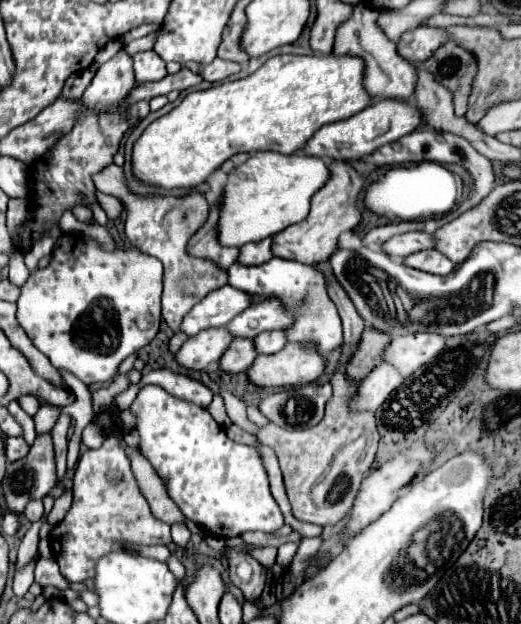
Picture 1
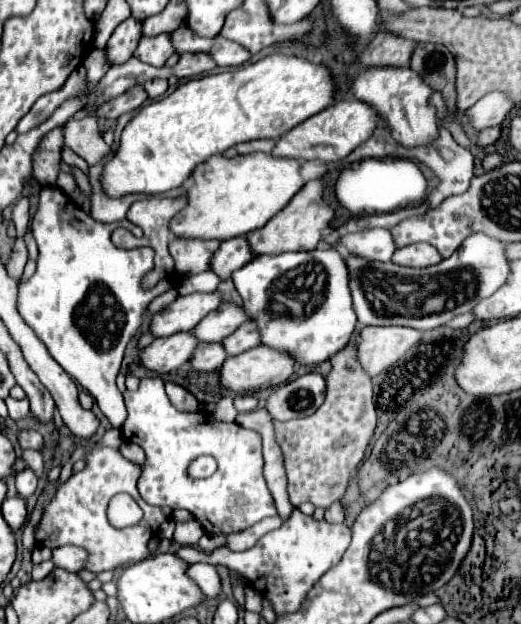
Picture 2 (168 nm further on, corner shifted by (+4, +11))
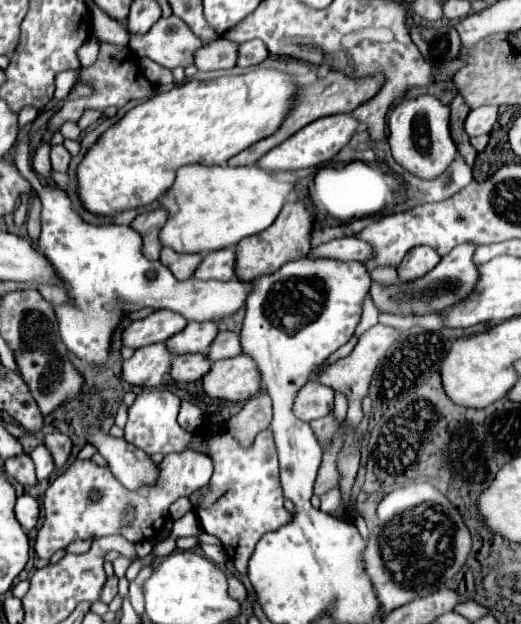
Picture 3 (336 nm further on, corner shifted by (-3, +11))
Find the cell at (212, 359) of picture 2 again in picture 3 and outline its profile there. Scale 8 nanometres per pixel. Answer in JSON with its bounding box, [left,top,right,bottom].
[170,353,210,381]

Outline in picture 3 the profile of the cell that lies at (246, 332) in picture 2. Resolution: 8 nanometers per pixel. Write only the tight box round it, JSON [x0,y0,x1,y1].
[206,331,240,361]

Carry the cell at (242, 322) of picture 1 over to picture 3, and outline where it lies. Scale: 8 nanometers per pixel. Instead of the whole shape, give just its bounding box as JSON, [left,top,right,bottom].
[166,321,218,355]

